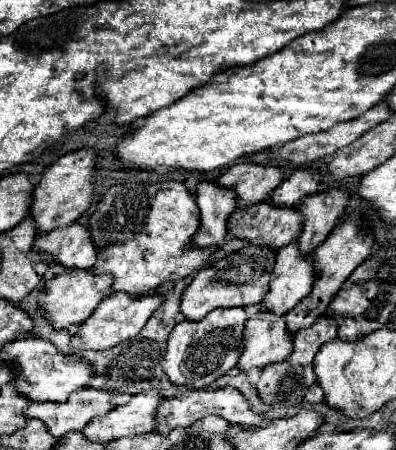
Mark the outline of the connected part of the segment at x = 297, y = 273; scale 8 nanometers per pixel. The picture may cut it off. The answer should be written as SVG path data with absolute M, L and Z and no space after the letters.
M291 242L277 252L273 282L269 282L269 294L265 294L259 308L275 314L287 314L309 294L315 278L317 274L313 272L311 260L299 254L297 242Z

